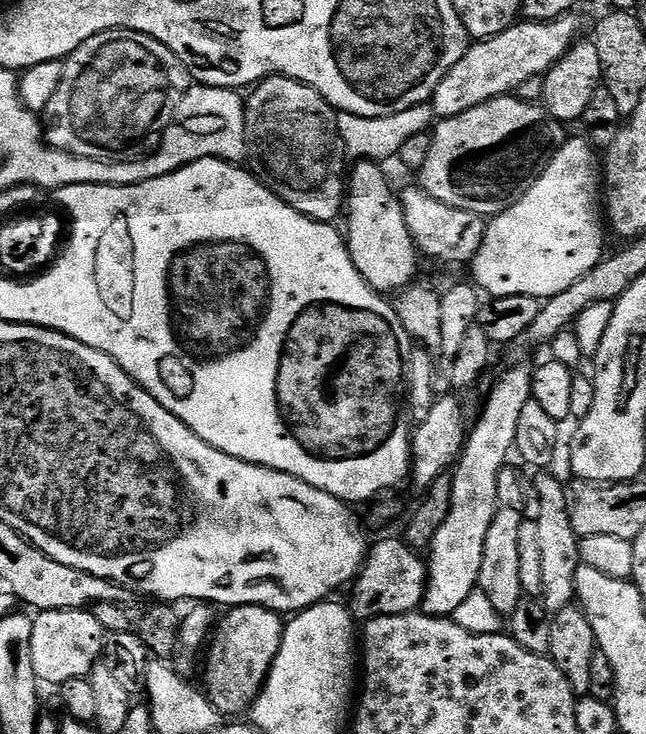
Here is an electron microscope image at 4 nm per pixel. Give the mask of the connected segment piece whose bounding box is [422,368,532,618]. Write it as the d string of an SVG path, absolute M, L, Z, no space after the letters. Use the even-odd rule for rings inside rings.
M514 368L501 376L492 388L480 418L475 419L464 451L456 462L452 478L452 501L446 522L438 526L430 551L426 556L428 585L424 595L422 611L425 616L450 618L458 606L472 592L477 591L482 570L482 558L486 546L486 530L494 522L496 507L499 506L500 471L509 463L508 455L513 455L518 434L518 417L522 406L532 399L532 372L529 369Z

